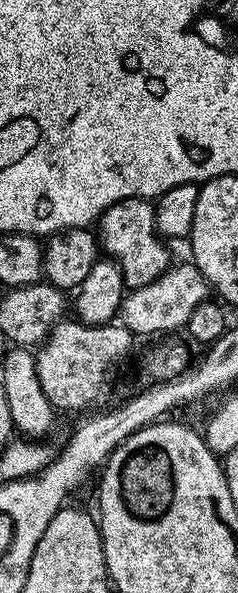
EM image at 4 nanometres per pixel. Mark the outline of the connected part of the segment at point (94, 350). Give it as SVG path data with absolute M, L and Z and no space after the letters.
M62 319L35 352L36 371L46 399L56 411L84 409L108 389L116 368L132 353L134 335L123 323L85 325L79 319Z

